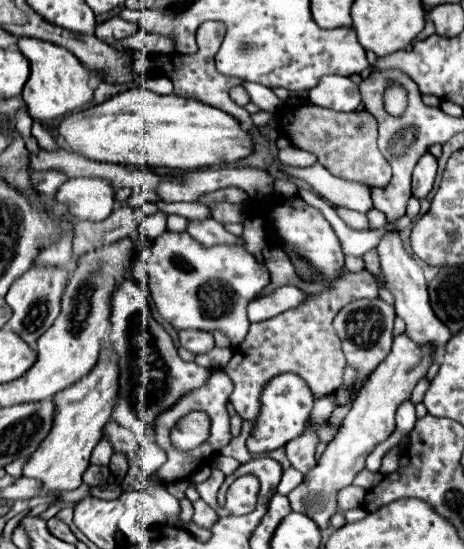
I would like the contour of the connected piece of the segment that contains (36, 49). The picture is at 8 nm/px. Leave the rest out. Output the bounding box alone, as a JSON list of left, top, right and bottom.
[18,38,94,138]

